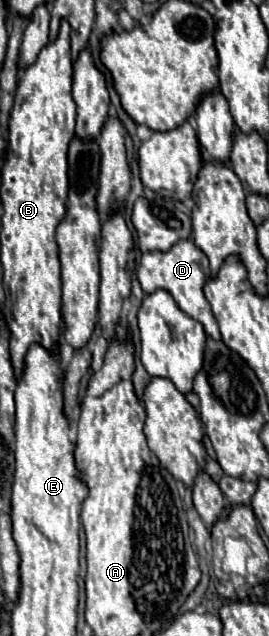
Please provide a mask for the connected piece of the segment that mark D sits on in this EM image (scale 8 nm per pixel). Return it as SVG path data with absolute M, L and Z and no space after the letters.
M183 239L183 241L175 243L171 247L171 251L167 251L167 253L159 253L159 251L143 253L139 269L137 269L137 279L147 295L157 289L171 293L171 297L175 299L179 309L185 311L189 317L197 319L203 325L205 333L209 337L213 337L215 341L219 341L221 333L217 329L217 321L215 321L213 311L209 309L209 303L205 301L205 293L203 293L203 285L209 281L207 273L209 273L209 261L207 261L205 253L201 253L201 249L195 247L193 241Z

